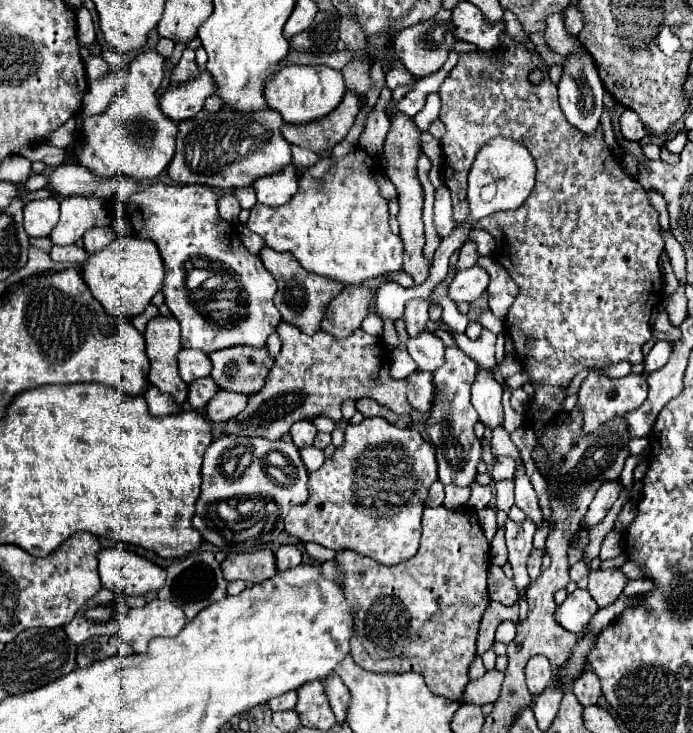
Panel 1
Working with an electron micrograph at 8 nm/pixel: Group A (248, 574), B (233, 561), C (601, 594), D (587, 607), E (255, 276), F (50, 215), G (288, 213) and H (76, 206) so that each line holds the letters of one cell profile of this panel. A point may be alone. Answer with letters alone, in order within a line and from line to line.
A B
C
D
E
F
G
H

